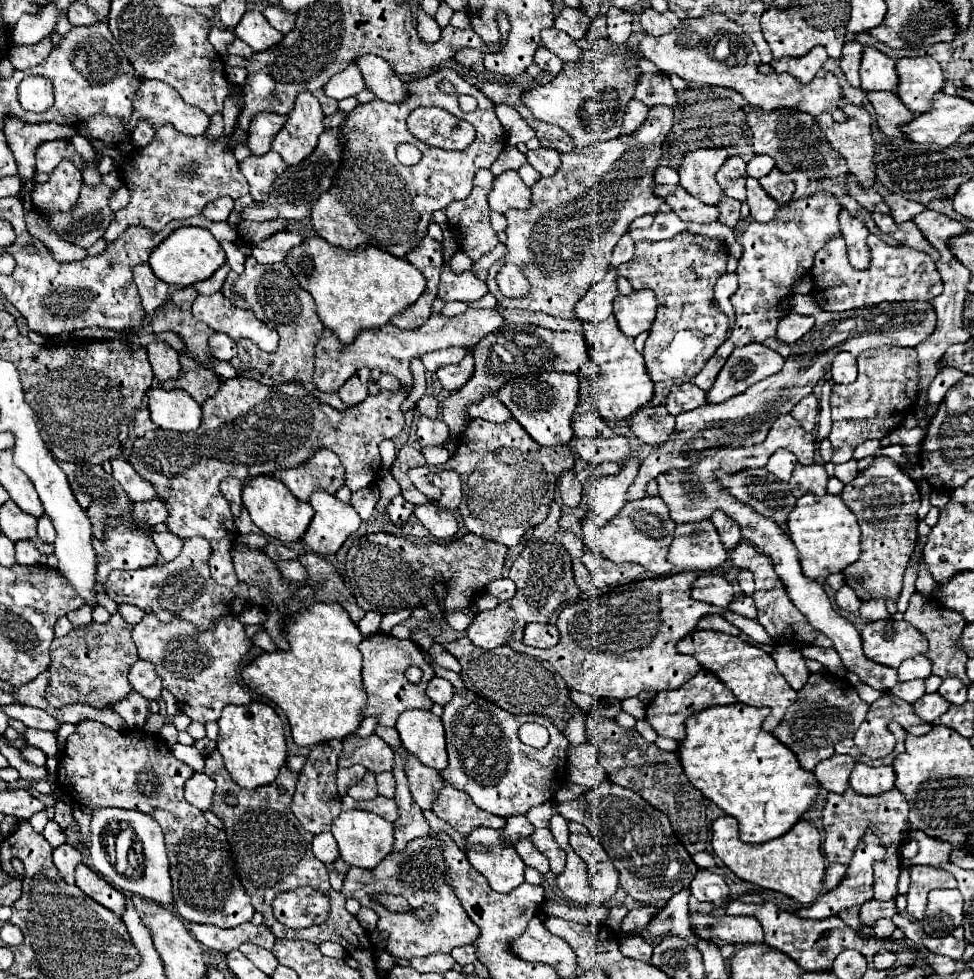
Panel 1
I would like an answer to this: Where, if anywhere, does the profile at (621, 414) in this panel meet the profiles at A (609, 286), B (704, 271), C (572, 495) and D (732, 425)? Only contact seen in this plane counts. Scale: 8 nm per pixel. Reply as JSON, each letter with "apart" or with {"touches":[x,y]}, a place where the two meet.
{"A":{"touches":[597,320]},"B":{"touches":[648,376]},"C":"apart","D":"apart"}

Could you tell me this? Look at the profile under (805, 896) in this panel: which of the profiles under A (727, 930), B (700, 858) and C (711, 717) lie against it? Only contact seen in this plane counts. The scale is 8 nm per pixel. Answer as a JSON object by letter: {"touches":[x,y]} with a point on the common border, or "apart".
{"A":"apart","B":{"touches":[714,856]},"C":{"touches":[761,842]}}

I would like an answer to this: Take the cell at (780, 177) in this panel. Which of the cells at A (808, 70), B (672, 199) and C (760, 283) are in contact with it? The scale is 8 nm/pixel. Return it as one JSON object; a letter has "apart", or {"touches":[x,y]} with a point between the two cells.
{"A":"apart","B":"apart","C":{"touches":[786,203]}}

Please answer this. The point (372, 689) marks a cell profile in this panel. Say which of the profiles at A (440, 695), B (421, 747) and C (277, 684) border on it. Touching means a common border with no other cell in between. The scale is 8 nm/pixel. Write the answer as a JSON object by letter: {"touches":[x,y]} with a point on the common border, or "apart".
{"A":{"touches":[425,690]},"B":{"touches":[410,709]},"C":{"touches":[361,677]}}

